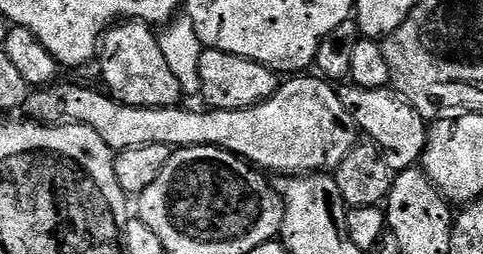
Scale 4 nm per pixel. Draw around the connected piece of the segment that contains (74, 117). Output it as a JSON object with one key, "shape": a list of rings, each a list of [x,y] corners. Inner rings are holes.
{"shape":[[[292,76],[281,81],[274,97],[267,98],[250,110],[183,110],[183,105],[180,104],[158,108],[127,106],[99,89],[87,90],[84,86],[60,86],[61,84],[48,84],[40,88],[44,90],[33,89],[25,98],[22,110],[23,113],[28,113],[25,115],[31,121],[42,122],[46,126],[92,126],[94,132],[98,132],[98,136],[102,136],[102,140],[106,140],[106,144],[114,152],[126,148],[142,148],[146,144],[162,144],[169,148],[216,146],[219,150],[229,150],[261,171],[277,170],[280,176],[335,172],[342,160],[346,160],[346,156],[355,148],[358,127],[350,112],[342,108],[342,100],[333,83],[326,82],[319,76],[304,77],[308,76]]]}

